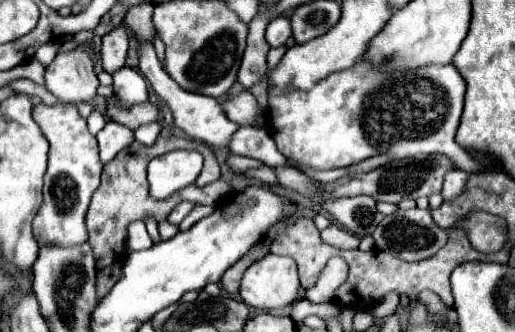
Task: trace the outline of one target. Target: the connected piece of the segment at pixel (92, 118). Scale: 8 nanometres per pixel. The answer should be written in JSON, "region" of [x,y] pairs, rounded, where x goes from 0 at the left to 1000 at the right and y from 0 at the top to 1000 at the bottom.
{"region":[[[181,334],[181,340],[169,352],[169,377],[173,377],[177,407],[184,407],[188,395],[196,395],[204,370],[208,370],[208,364],[204,364],[204,352],[200,352],[192,334]]]}

